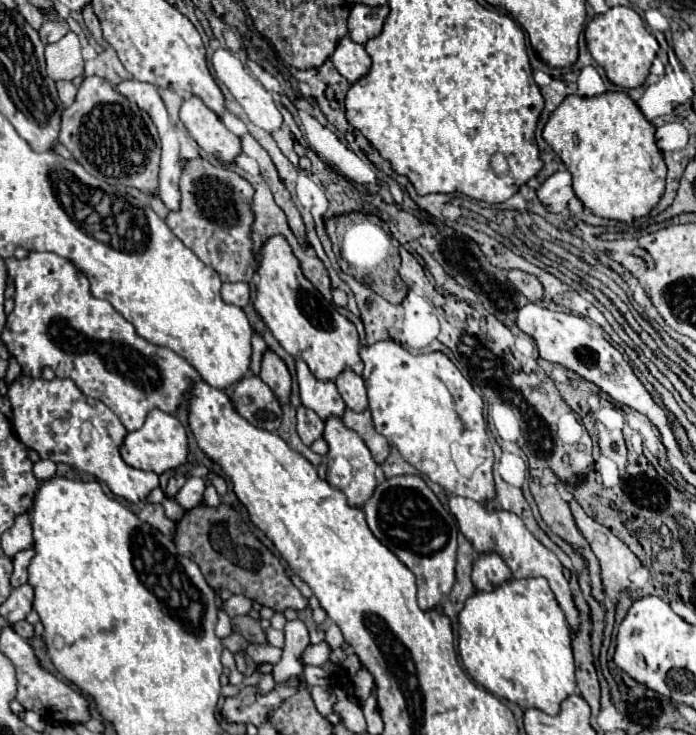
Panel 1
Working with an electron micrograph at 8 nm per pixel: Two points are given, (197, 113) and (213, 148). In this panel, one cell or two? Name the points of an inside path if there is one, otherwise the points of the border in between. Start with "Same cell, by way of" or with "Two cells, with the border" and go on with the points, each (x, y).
Same cell, by way of (202, 131)

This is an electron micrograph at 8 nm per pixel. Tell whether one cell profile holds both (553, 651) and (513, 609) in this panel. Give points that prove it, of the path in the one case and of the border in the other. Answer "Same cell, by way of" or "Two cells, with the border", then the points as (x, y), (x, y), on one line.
Same cell, by way of (533, 631)

